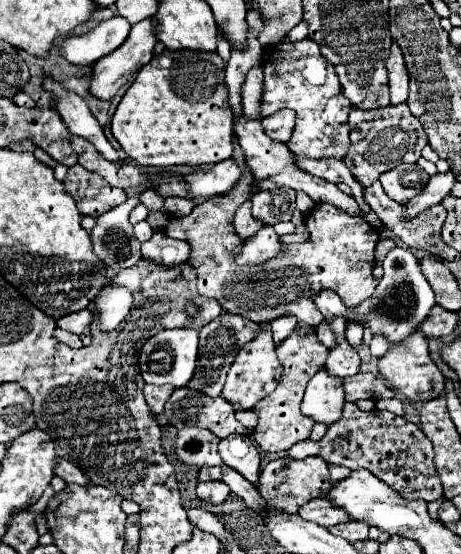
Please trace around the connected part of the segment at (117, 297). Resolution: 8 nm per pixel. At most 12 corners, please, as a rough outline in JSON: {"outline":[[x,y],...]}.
{"outline":[[99,292],[101,330],[113,330],[133,306],[131,292]]}

